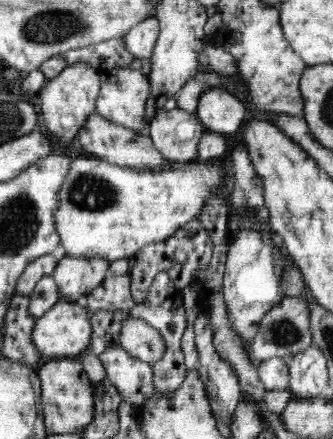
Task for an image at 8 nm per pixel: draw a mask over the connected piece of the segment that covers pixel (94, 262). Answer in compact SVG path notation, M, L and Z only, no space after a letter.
M65 255L52 275L60 299L71 303L81 302L83 297L104 282L110 272L109 267L110 263L98 257L81 259Z

